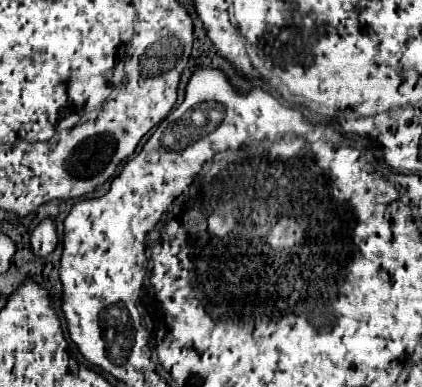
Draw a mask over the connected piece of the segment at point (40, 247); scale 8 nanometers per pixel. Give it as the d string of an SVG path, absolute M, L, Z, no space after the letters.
M43 219L31 233L31 251L37 257L47 257L57 245L57 233L51 219Z

